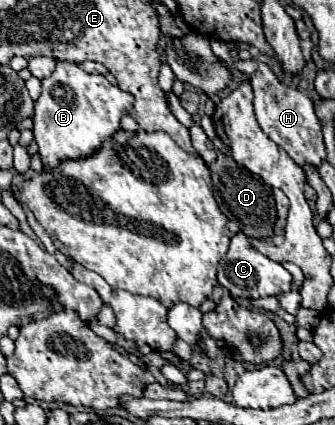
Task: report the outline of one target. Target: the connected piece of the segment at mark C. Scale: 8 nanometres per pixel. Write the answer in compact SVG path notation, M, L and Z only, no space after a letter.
M245 233L231 235L229 251L219 261L219 267L217 267L217 279L219 279L219 285L229 289L229 293L235 299L259 299L259 297L267 297L267 295L279 297L281 293L295 289L293 275L283 265L279 265L277 261L271 261L267 255L263 255L255 247L251 247L251 239Z

